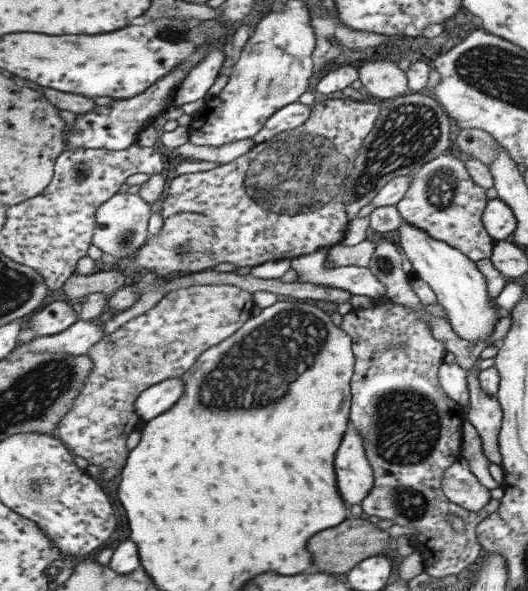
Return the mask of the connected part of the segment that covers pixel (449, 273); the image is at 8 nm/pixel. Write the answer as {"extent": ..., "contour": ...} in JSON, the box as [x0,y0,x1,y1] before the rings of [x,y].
{"extent":[398,221,503,345],"contour":[[[408,221],[401,224],[398,229],[400,234],[400,246],[404,257],[413,265],[413,274],[419,279],[423,279],[426,284],[433,290],[436,301],[442,310],[446,312],[444,318],[449,322],[451,329],[464,340],[469,341],[488,341],[490,345],[496,345],[489,340],[489,334],[492,332],[496,321],[500,320],[503,312],[496,306],[494,301],[490,301],[488,293],[488,284],[481,270],[476,266],[473,260],[466,258],[460,251],[449,246],[449,243],[438,241],[430,238],[426,230],[418,228]]]}

